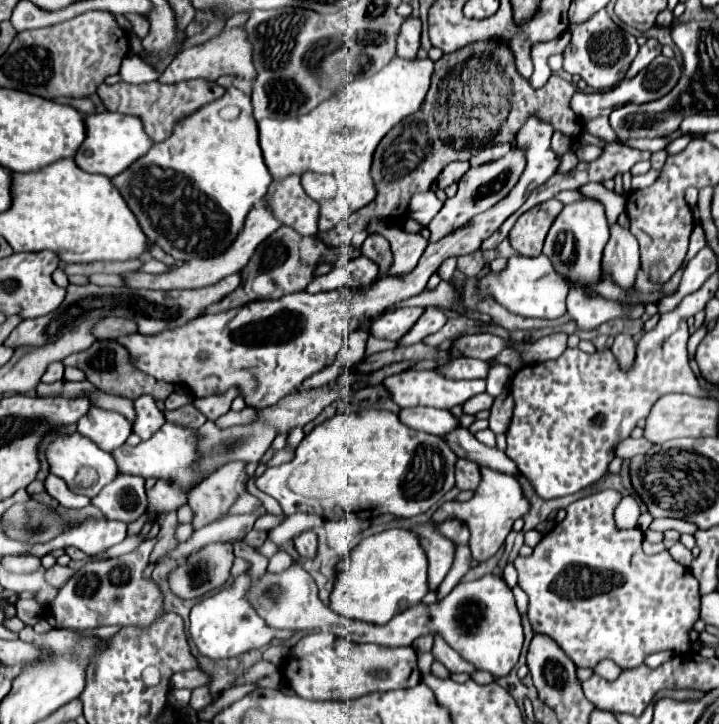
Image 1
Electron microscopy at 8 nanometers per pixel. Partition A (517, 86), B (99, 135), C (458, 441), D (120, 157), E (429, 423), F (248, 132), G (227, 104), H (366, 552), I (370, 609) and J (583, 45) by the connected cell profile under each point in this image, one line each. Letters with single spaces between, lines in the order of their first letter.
A
B D
C
E
F G
H I
J

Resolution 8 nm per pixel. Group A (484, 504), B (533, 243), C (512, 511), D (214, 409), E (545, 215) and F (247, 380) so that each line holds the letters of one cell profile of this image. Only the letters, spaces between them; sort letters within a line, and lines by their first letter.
A C
B E
D
F

